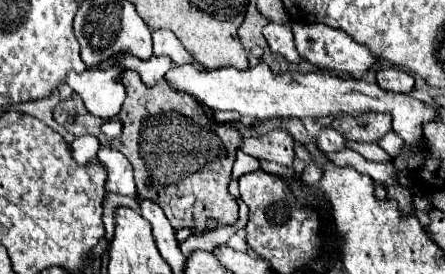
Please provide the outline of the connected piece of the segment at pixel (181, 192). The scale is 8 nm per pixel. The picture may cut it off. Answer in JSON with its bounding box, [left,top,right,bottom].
[54,69,242,235]

